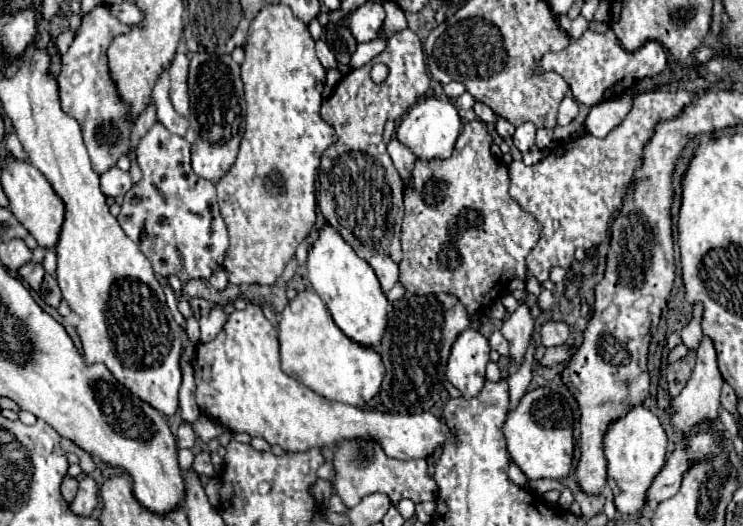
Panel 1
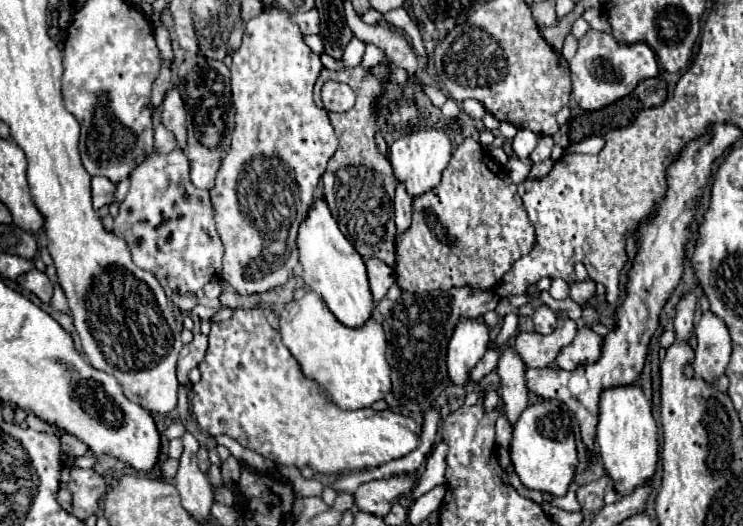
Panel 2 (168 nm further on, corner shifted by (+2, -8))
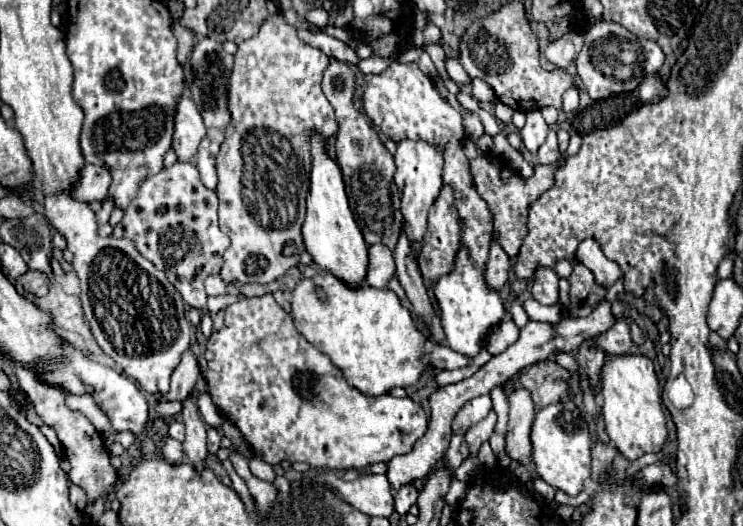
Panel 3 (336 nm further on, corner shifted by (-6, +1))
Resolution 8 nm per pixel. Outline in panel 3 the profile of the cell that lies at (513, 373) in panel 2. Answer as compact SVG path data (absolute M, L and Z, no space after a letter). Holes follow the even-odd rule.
M516 388L508 394L510 422L506 432L506 454L516 462L530 462L530 428L536 414L532 394L524 388Z

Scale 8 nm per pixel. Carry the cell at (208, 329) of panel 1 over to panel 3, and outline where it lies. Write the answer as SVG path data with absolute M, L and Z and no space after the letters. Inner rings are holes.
M186 350L182 354L182 362L176 366L174 374L172 374L172 384L170 384L170 392L162 394L162 400L180 400L184 402L192 392L194 386L200 378L200 368L198 368L198 360L192 354L192 350Z

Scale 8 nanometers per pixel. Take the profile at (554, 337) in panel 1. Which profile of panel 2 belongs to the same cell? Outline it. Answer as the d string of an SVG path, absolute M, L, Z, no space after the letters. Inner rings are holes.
M540 305L534 309L532 321L534 321L534 329L542 335L548 335L548 331L554 331L554 327L556 327L556 315L546 305Z

